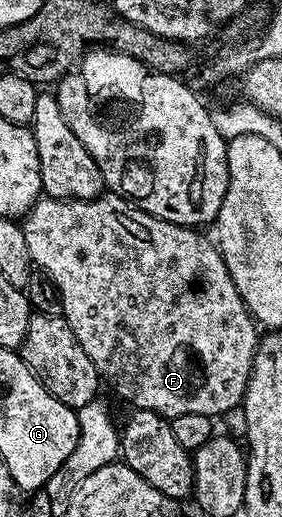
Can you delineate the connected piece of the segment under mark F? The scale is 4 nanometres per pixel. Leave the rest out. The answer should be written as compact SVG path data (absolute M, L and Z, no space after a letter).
M110 191L104 192L98 197L88 197L86 199L64 199L61 197L48 197L46 195L40 196L39 200L35 202L35 205L28 211L27 216L22 218L21 224L23 226L23 234L25 235L25 243L29 246L29 255L31 256L32 262L42 272L46 273L50 277L53 284L59 288L59 298L63 301L63 311L62 316L69 323L69 327L73 331L73 335L77 335L77 343L81 343L81 347L85 347L85 355L89 355L89 359L93 359L95 364L95 369L98 371L100 378L104 382L107 381L111 384L111 389L120 397L123 401L128 401L131 407L135 409L148 409L154 413L159 413L161 416L168 419L176 417L177 415L205 415L209 418L214 418L215 413L227 413L230 409L238 410L243 404L243 396L247 390L247 384L249 383L249 375L251 374L251 367L253 365L253 359L255 358L255 349L259 346L260 334L255 333L257 330L256 322L253 320L251 312L245 307L245 303L241 299L241 295L237 291L237 287L233 283L233 279L229 275L229 271L225 267L223 262L223 257L220 255L216 242L212 240L210 236L198 237L196 230L194 228L185 225L174 225L168 221L164 221L162 217L154 217L149 215L145 211L138 209L134 203L127 200L126 197L120 197L118 193L113 193Z

